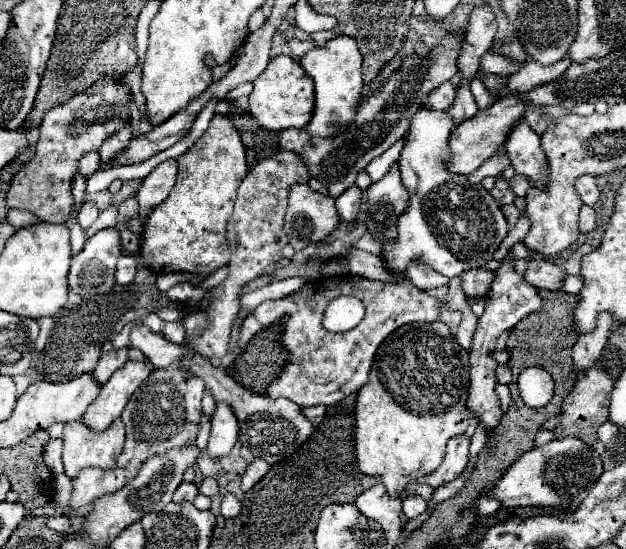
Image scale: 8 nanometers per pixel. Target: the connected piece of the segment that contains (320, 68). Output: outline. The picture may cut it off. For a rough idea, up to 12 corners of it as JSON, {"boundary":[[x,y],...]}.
{"boundary":[[348,36],[300,60],[314,80],[308,136],[334,138],[356,120],[362,54]]}

